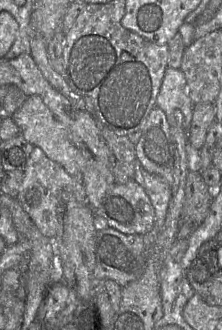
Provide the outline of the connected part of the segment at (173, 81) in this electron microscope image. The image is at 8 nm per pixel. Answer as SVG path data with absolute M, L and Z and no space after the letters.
M167 68L156 99L156 106L166 113L171 127L176 125L174 111L181 110L184 115L182 125L187 131L187 137L194 105L189 97L188 86L182 70Z

